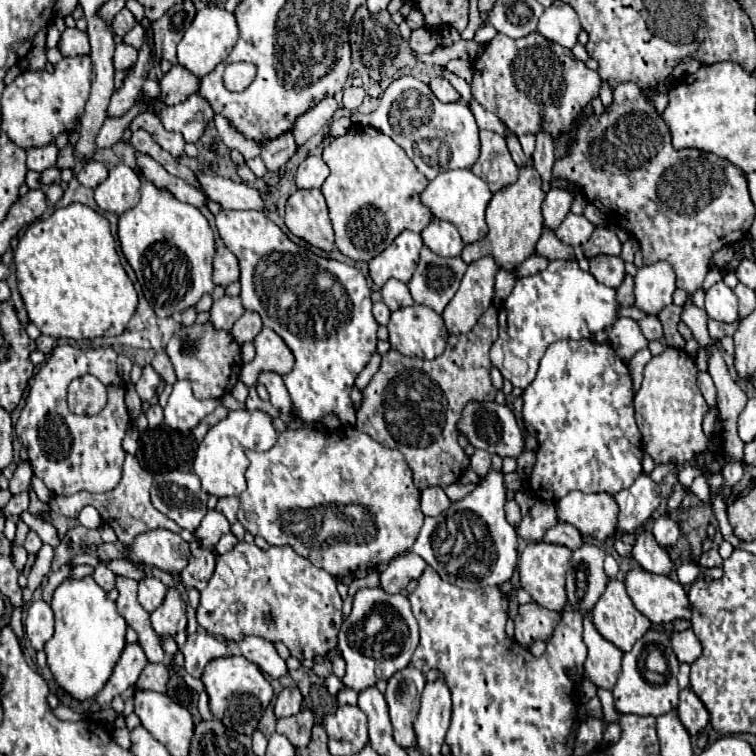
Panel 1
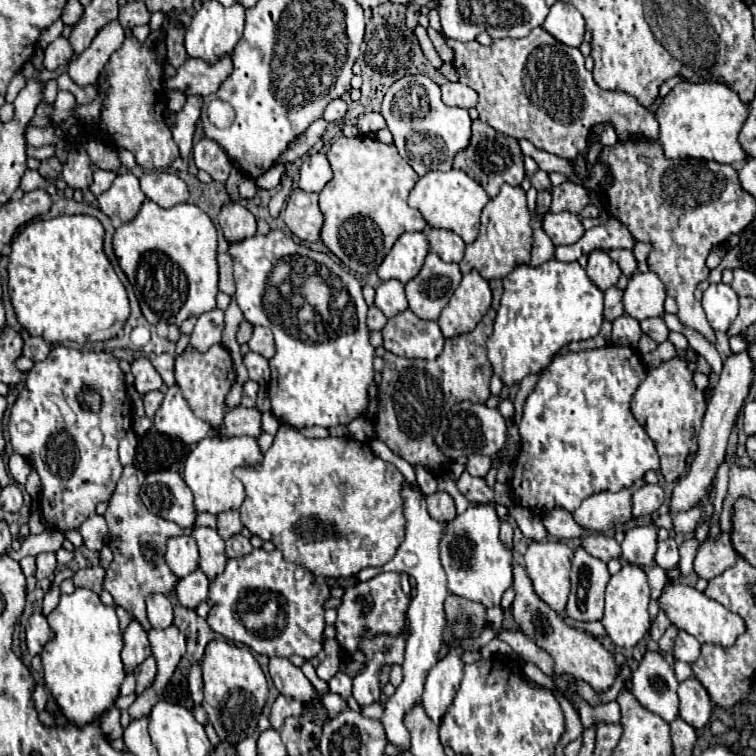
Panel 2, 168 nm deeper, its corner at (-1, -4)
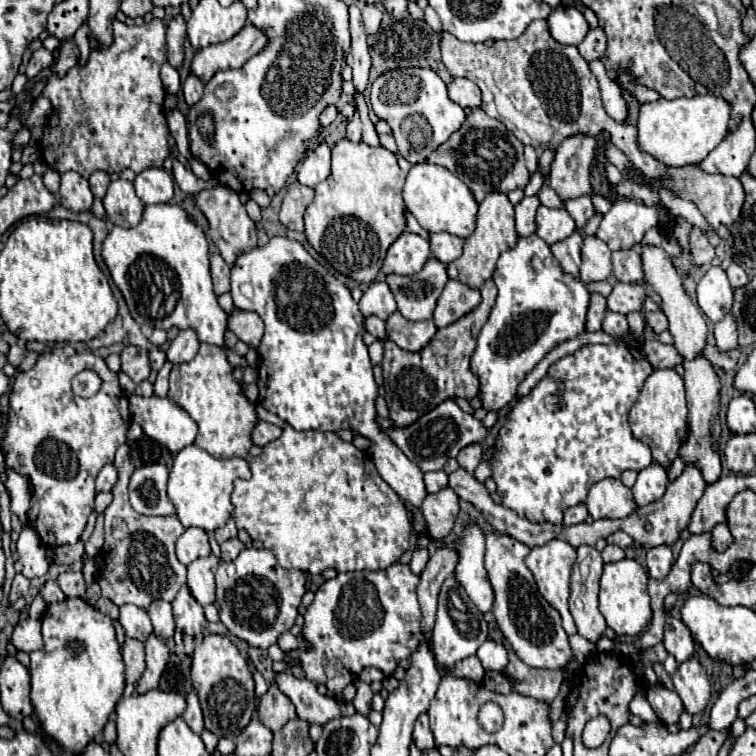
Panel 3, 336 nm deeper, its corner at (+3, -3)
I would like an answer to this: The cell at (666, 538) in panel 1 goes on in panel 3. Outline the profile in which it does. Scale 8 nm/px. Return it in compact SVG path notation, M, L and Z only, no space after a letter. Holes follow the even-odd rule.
M656 546L650 548L646 554L646 566L648 566L648 574L654 580L664 580L670 572L674 564L674 554L670 546Z

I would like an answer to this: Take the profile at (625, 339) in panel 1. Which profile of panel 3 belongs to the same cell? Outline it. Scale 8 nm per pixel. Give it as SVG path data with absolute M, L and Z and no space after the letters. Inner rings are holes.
M608 312L608 314L604 316L602 330L608 332L610 336L624 336L624 334L628 334L626 316L624 316L624 314L616 314L616 312Z

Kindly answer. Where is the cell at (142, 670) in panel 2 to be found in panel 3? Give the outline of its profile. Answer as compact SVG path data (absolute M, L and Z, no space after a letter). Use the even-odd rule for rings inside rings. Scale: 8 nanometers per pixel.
M124 638L122 656L124 656L124 664L126 664L126 682L136 684L146 668L144 644L134 640L134 638Z

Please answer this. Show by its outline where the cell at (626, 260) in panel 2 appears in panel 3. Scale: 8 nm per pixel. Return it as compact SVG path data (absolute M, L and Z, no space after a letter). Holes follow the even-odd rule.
M618 250L612 252L612 274L618 282L628 284L644 284L644 272L640 254L636 250Z

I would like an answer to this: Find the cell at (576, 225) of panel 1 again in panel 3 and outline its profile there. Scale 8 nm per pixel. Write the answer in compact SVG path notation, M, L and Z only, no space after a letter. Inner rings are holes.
M538 206L538 210L536 210L536 234L542 240L546 240L548 244L554 244L558 240L568 238L574 230L576 230L576 224L564 208L552 210L546 206Z

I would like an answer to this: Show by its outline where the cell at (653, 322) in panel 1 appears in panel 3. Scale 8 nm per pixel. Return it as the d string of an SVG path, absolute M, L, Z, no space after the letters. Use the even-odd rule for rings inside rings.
M658 310L658 312L648 312L646 316L648 316L648 324L654 328L656 334L660 334L662 330L668 328L668 320L666 320L666 316L662 314L662 310Z

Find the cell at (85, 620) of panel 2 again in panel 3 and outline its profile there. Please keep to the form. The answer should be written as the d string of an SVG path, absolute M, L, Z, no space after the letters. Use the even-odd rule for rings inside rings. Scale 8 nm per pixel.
M82 598L50 604L42 616L44 648L30 654L30 700L46 730L66 752L78 754L102 732L124 692L124 662L112 620Z

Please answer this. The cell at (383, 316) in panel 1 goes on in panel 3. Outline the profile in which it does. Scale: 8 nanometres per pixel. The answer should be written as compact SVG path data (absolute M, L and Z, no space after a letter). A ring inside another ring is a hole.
M374 316L366 318L366 330L368 330L372 336L376 336L380 342L386 340L386 322L384 322L384 320L374 318Z

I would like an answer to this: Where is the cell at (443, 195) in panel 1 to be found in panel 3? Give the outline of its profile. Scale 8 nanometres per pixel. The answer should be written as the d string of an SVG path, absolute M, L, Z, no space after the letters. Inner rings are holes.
M436 164L412 166L404 184L404 204L420 222L420 226L426 228L430 234L448 232L460 238L468 238L474 232L478 204L470 188L442 166Z

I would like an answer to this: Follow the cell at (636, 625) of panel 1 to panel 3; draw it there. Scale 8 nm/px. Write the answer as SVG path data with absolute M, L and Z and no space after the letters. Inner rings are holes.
M632 558L604 564L600 578L600 612L618 636L638 636L652 620L646 570Z

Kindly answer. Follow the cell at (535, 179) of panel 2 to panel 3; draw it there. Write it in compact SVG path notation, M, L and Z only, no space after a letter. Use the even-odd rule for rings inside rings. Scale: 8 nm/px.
M548 184L542 186L538 198L540 198L540 202L542 202L544 206L548 206L548 208L560 208L560 206L562 206L562 200L558 198L558 194L556 194Z

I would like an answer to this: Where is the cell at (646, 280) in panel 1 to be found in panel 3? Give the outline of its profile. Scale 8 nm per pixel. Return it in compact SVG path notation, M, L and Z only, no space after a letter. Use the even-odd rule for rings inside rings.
M616 282L610 296L606 298L608 310L610 312L620 312L628 314L634 310L642 308L642 298L646 296L646 286L648 284L624 284Z

